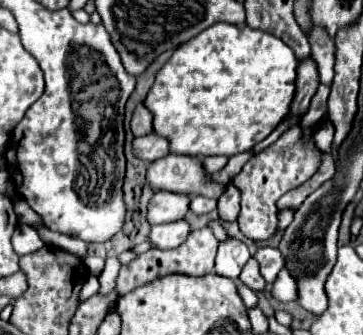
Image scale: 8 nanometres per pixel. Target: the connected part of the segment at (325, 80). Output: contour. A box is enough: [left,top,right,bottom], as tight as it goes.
[309,27,335,85]

